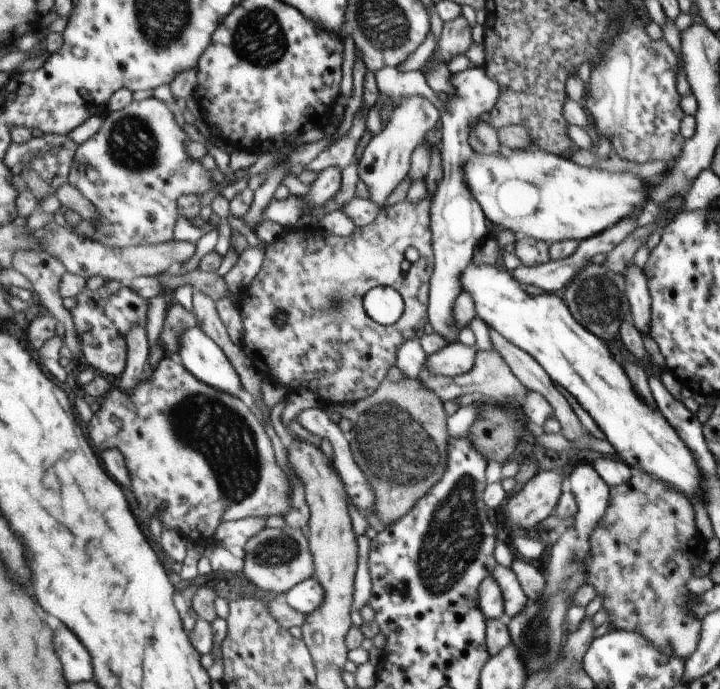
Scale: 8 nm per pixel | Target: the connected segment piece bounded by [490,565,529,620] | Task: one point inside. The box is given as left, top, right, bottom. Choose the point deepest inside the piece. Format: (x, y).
(514, 599)

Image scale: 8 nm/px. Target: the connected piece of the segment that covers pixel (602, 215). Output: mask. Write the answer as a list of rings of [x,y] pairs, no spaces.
[[[539,147],[501,150],[497,156],[473,152],[464,164],[463,176],[472,197],[493,226],[509,230],[514,236],[535,238],[548,245],[565,240],[579,241],[609,229],[609,226],[616,225],[629,217],[629,214],[643,208],[648,189],[635,174],[611,173],[595,167],[577,166],[571,160],[540,150]]]

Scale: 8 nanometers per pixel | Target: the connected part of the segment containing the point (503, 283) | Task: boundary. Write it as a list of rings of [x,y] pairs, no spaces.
[[[469,262],[459,276],[459,288],[471,296],[476,318],[479,318],[488,328],[495,330],[513,347],[531,356],[547,373],[552,383],[561,386],[575,398],[575,402],[587,412],[604,434],[607,442],[613,446],[616,458],[623,461],[632,471],[644,471],[652,478],[667,482],[681,494],[689,494],[689,498],[697,498],[701,501],[699,470],[693,454],[675,434],[675,430],[665,422],[659,410],[653,410],[653,407],[636,394],[627,372],[616,361],[608,345],[573,318],[560,294],[541,292],[537,296],[529,296],[526,288],[521,286],[511,272],[497,266],[496,263],[487,266],[487,264]]]

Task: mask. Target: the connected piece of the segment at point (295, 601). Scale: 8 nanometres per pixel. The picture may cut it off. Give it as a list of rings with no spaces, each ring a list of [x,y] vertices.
[[[310,577],[289,588],[282,594],[282,598],[287,606],[305,615],[307,612],[313,612],[323,602],[323,590],[319,582]]]

